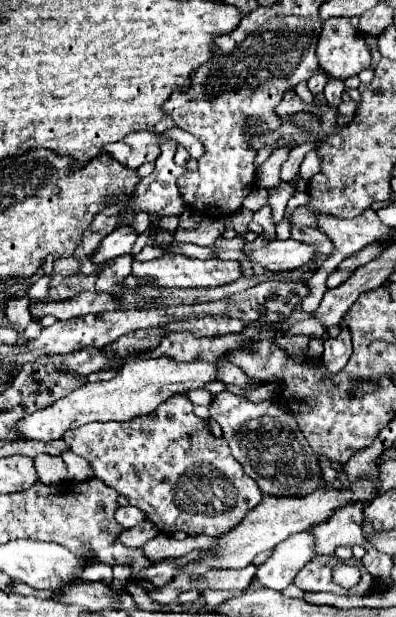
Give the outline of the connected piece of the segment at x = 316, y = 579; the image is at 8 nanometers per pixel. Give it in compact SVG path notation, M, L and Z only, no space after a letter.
M318 555L316 559L308 561L298 571L298 575L294 577L294 585L302 591L330 591L330 593L338 593L338 595L348 595L350 591L338 587L332 581L332 569L340 563L344 563L344 561L338 557Z

